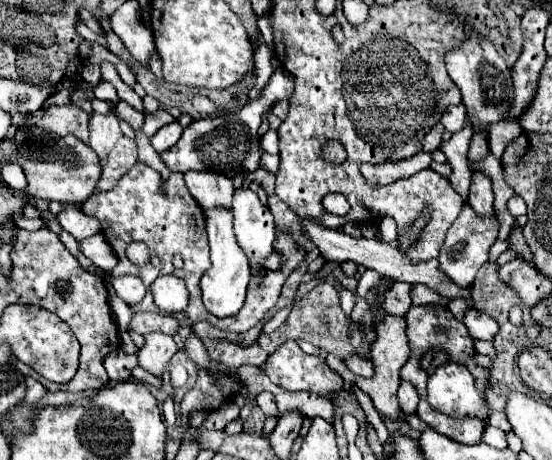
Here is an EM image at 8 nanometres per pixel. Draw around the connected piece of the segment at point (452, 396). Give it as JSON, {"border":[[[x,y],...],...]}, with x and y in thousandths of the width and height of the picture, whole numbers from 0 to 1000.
{"border":[[[810,789],[777,815],[774,872],[788,893],[824,911],[864,907],[879,915],[886,907],[886,885],[861,846],[857,815],[832,789]]]}

